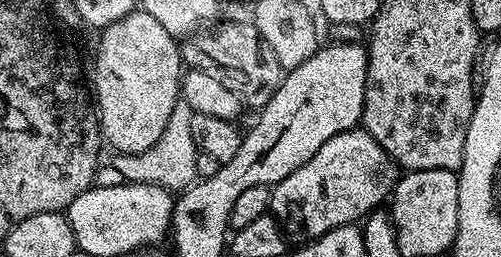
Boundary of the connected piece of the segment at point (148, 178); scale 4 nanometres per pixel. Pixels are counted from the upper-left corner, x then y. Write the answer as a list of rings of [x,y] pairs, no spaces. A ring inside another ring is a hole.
[[[179,98],[173,106],[173,113],[165,125],[164,133],[160,135],[160,141],[152,145],[152,149],[144,149],[144,153],[135,155],[115,154],[112,162],[120,173],[124,173],[128,183],[147,183],[148,185],[160,185],[171,193],[181,193],[198,179],[196,173],[196,157],[199,149],[196,141],[192,141],[192,117],[193,109],[186,99]]]

